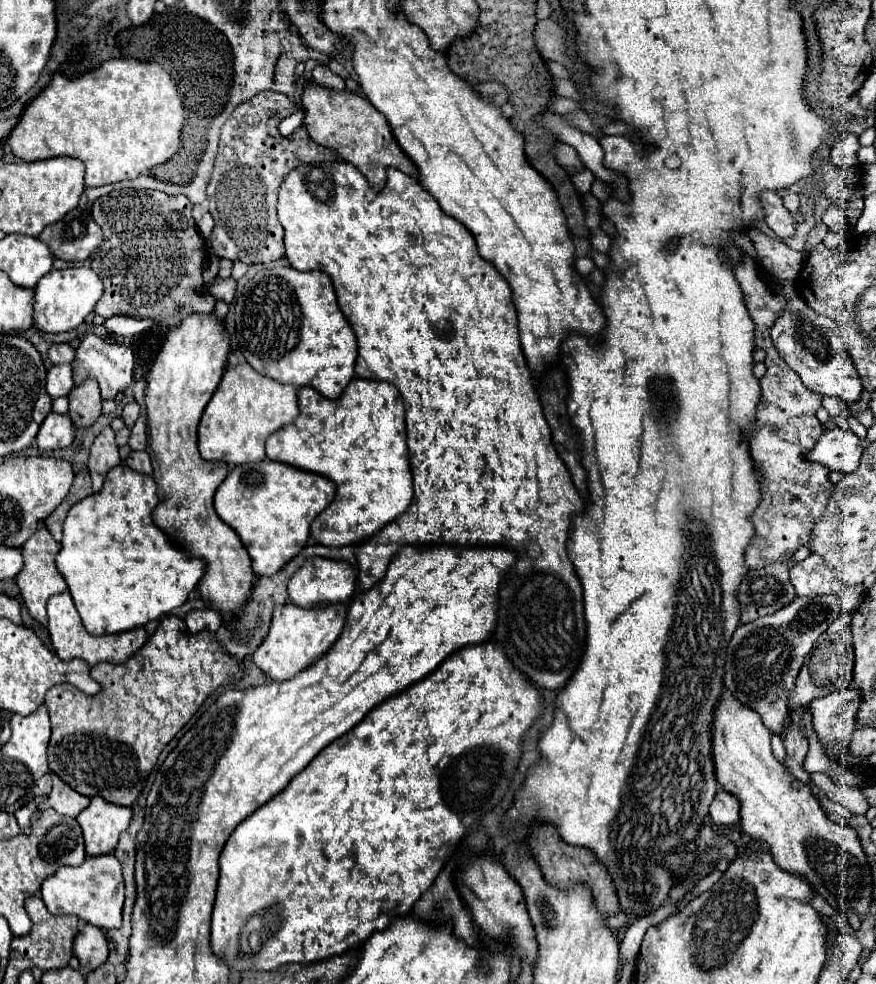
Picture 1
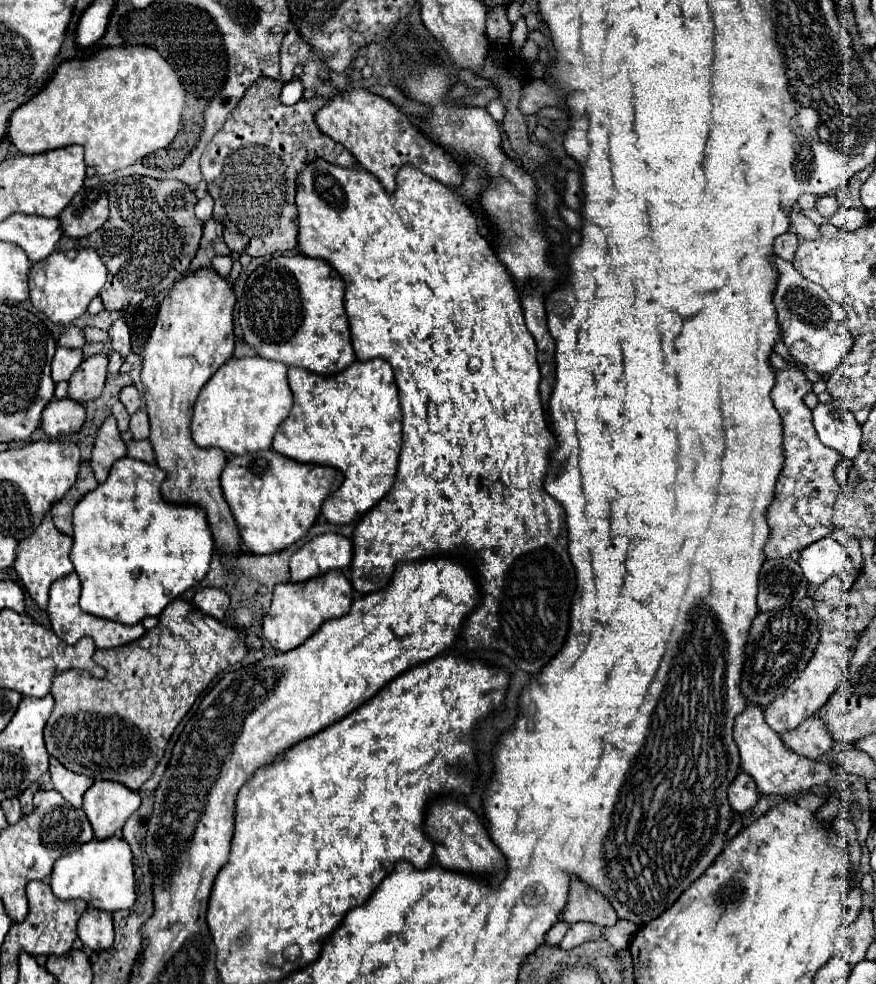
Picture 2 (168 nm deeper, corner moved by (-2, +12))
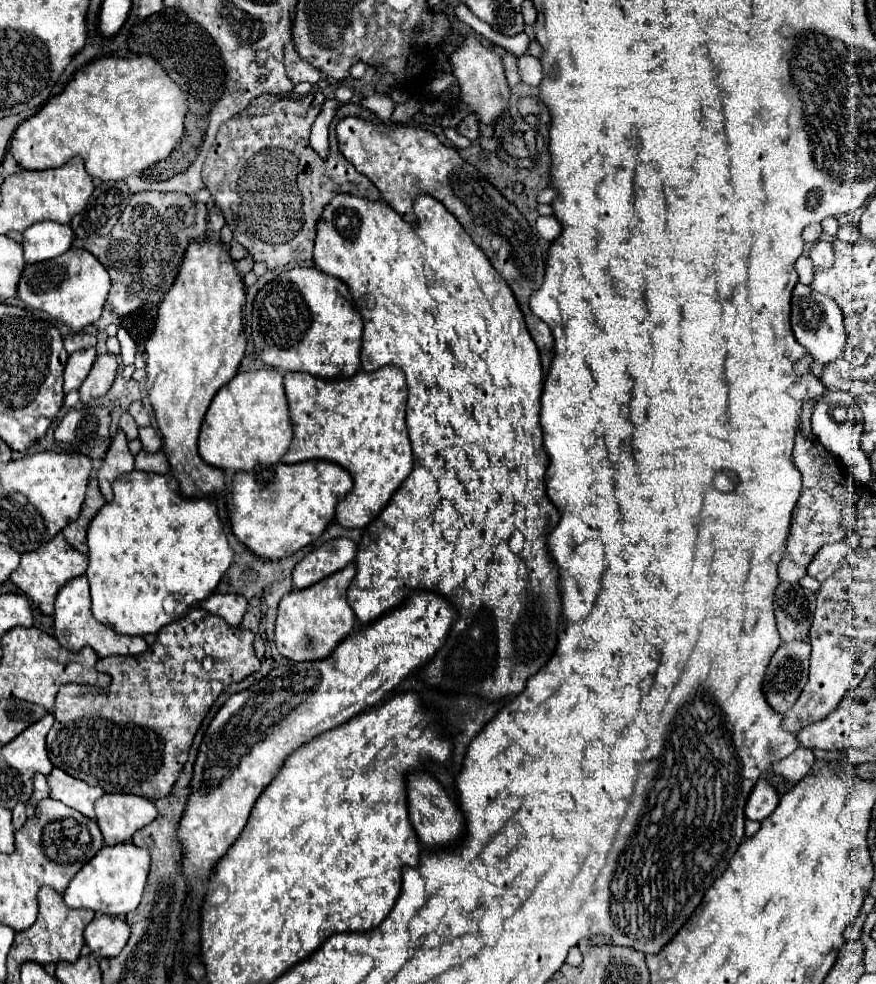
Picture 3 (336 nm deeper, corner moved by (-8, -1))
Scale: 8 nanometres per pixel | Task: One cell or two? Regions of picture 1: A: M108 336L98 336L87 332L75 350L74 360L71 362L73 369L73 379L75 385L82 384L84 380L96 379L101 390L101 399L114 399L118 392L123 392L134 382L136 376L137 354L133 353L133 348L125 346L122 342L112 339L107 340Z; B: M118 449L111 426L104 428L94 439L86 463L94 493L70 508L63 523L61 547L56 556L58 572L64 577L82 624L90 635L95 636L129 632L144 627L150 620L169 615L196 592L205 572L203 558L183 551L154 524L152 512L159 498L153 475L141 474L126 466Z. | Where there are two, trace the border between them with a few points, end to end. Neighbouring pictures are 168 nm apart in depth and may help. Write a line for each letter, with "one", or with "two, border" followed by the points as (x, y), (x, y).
A: one
B: two, border (123, 463), (112, 467), (107, 472), (101, 488), (94, 492)

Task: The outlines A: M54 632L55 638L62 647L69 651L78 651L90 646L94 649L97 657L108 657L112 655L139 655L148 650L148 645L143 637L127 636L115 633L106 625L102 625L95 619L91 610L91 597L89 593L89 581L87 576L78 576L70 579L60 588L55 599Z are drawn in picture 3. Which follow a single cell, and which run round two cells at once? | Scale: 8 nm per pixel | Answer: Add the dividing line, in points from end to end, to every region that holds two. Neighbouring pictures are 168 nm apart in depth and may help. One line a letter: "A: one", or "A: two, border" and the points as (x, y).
A: one

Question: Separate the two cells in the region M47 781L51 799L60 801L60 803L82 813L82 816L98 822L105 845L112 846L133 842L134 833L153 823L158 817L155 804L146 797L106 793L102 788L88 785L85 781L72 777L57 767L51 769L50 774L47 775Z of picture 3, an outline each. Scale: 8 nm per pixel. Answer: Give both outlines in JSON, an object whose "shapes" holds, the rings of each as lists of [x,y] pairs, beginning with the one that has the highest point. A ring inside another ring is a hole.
{"shapes":[[[[57,767],[51,769],[47,781],[51,799],[82,813],[82,816],[96,820],[95,802],[104,795],[105,791],[102,788],[88,785]]],[[[104,792],[95,802],[96,821],[105,845],[133,842],[133,835],[153,823],[158,810],[152,800],[139,795]]]]}

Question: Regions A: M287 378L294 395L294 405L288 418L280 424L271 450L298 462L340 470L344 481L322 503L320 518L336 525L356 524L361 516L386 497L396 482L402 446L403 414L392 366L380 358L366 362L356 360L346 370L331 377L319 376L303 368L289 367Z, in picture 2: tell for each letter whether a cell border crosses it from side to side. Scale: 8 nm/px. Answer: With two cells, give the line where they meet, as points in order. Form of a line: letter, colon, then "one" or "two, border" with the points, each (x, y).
A: one

